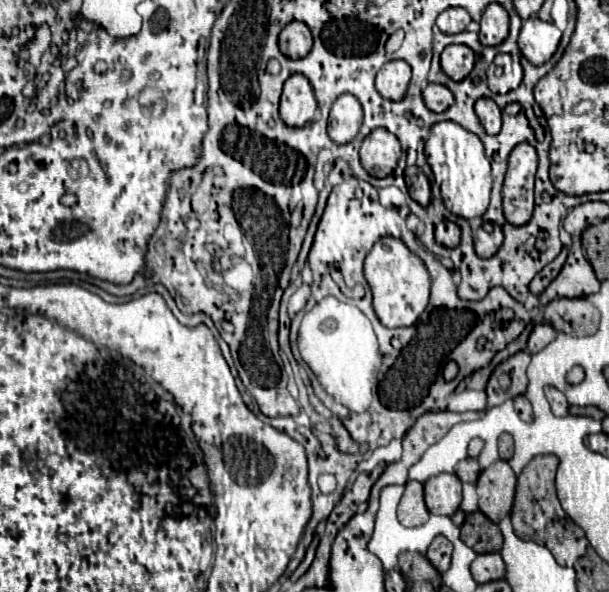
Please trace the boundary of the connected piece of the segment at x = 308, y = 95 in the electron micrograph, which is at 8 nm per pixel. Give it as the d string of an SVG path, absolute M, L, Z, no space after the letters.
M292 74L286 84L280 98L280 116L288 126L304 126L314 120L316 116L316 98L314 90L306 76Z

